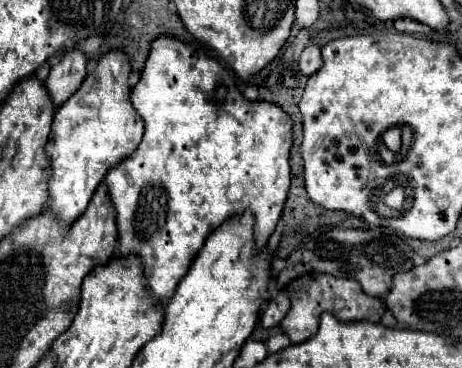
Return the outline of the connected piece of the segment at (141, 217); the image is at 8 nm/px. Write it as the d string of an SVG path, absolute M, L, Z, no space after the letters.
M157 37L153 43L151 43L151 53L149 53L149 59L145 63L145 69L141 73L141 79L139 83L133 87L133 93L131 93L131 103L135 107L135 111L139 113L139 117L143 119L145 123L145 135L143 135L143 141L139 145L139 149L127 159L123 161L121 165L117 165L115 169L111 169L111 173L107 173L105 177L105 185L109 189L109 197L111 197L111 205L115 209L115 223L117 223L117 237L119 237L119 255L121 257L127 257L127 255L135 255L141 263L143 263L143 273L147 277L147 285L149 285L149 291L153 295L153 299L159 303L159 305L165 305L171 295L175 293L175 287L177 283L181 281L181 277L187 273L191 261L195 259L197 251L203 247L205 239L219 227L223 225L225 221L237 217L237 215L243 215L243 211L251 211L253 217L255 217L255 249L261 251L271 233L275 231L279 219L281 219L281 213L283 213L283 207L285 207L285 201L287 201L287 193L289 193L289 185L291 185L291 169L289 169L289 151L291 151L291 145L293 145L293 131L291 131L291 119L289 115L273 105L273 103L267 103L267 101L247 101L237 83L233 81L235 75L233 71L225 69L217 59L213 59L211 55L207 55L205 51L197 51L195 47L191 45L185 45L183 41L179 39L173 39L173 37Z

